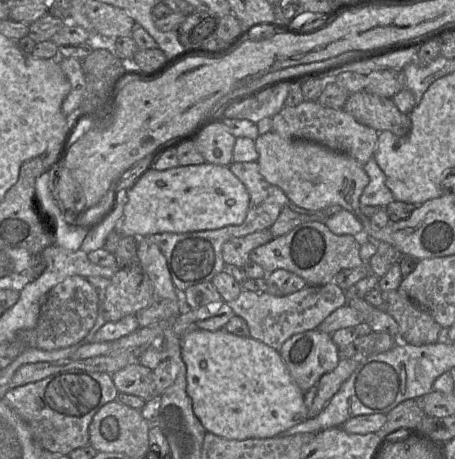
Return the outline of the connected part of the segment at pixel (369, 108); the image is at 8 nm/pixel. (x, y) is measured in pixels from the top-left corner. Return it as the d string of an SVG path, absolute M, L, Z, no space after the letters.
M365 91L352 93L343 110L359 123L378 132L389 131L398 138L406 137L411 130L408 114L402 113L390 98Z

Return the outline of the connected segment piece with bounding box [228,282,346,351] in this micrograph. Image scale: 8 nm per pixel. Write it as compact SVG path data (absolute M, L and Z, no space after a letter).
M334 282L321 286L305 288L285 295L274 296L268 292L252 292L242 290L240 295L228 303L236 316L243 318L249 327L249 336L279 351L283 343L295 334L317 329L318 326L336 309L346 305L346 293Z

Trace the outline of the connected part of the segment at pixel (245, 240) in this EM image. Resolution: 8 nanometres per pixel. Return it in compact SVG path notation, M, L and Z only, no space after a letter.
M269 229L254 232L243 237L232 238L222 246L222 257L226 265L234 265L239 268L250 260L253 249L264 245L274 238Z

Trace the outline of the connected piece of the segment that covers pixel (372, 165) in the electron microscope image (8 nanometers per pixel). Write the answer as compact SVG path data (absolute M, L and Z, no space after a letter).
M373 157L363 165L363 169L369 177L369 183L361 194L360 204L385 208L389 203L395 201L386 186L385 175Z

